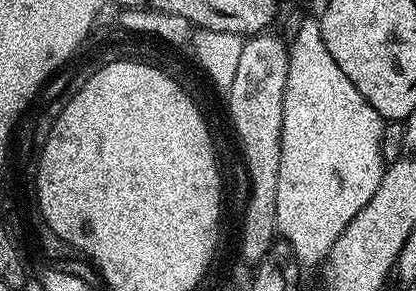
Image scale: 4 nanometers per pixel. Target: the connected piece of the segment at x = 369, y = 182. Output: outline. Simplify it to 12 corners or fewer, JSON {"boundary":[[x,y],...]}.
{"boundary":[[303,19],[277,235],[325,261],[380,186],[384,121]]}

